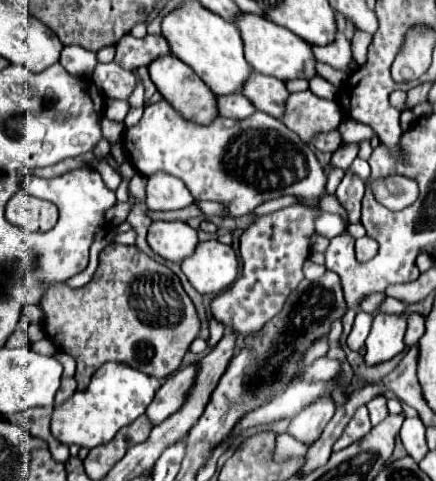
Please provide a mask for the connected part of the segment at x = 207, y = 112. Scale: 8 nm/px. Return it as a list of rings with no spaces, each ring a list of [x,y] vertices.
[[[164,54],[162,58],[156,58],[150,66],[150,78],[156,84],[158,92],[186,118],[192,120],[196,124],[210,124],[216,116],[216,94],[194,74],[194,70],[190,66],[186,66],[182,60],[178,60],[172,54]]]

